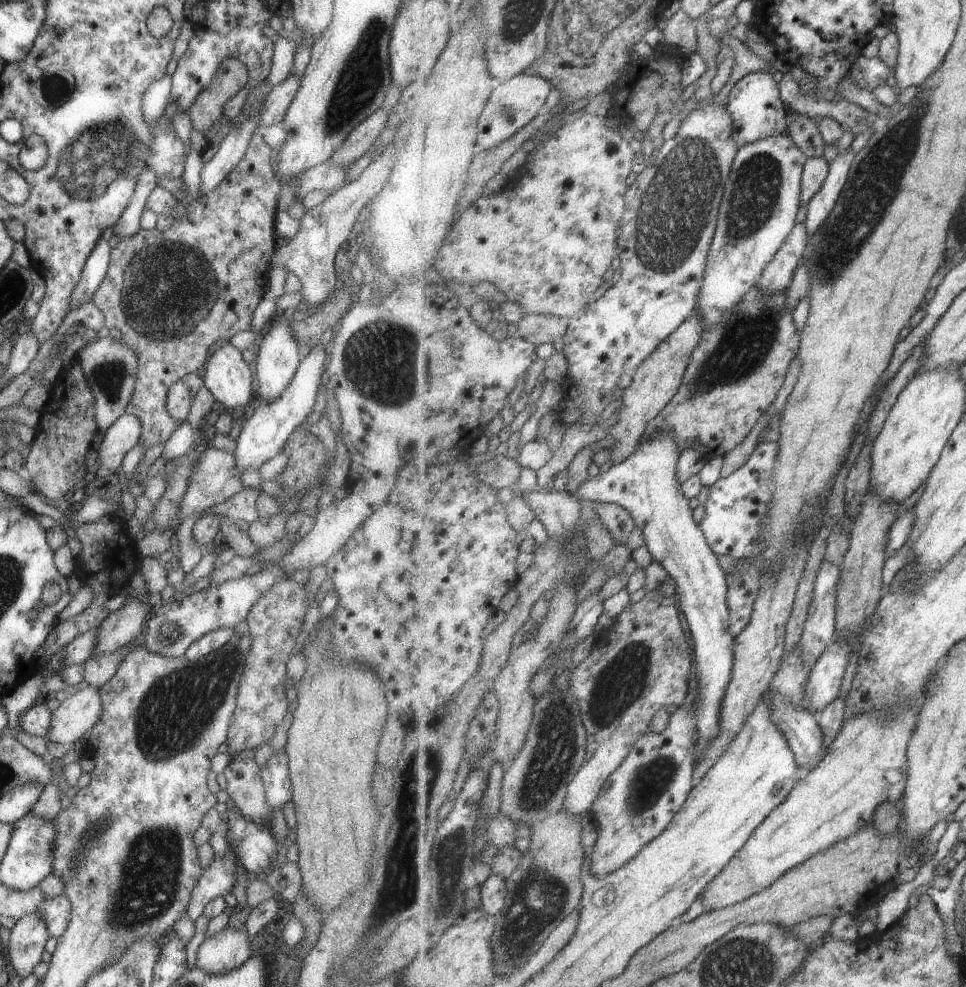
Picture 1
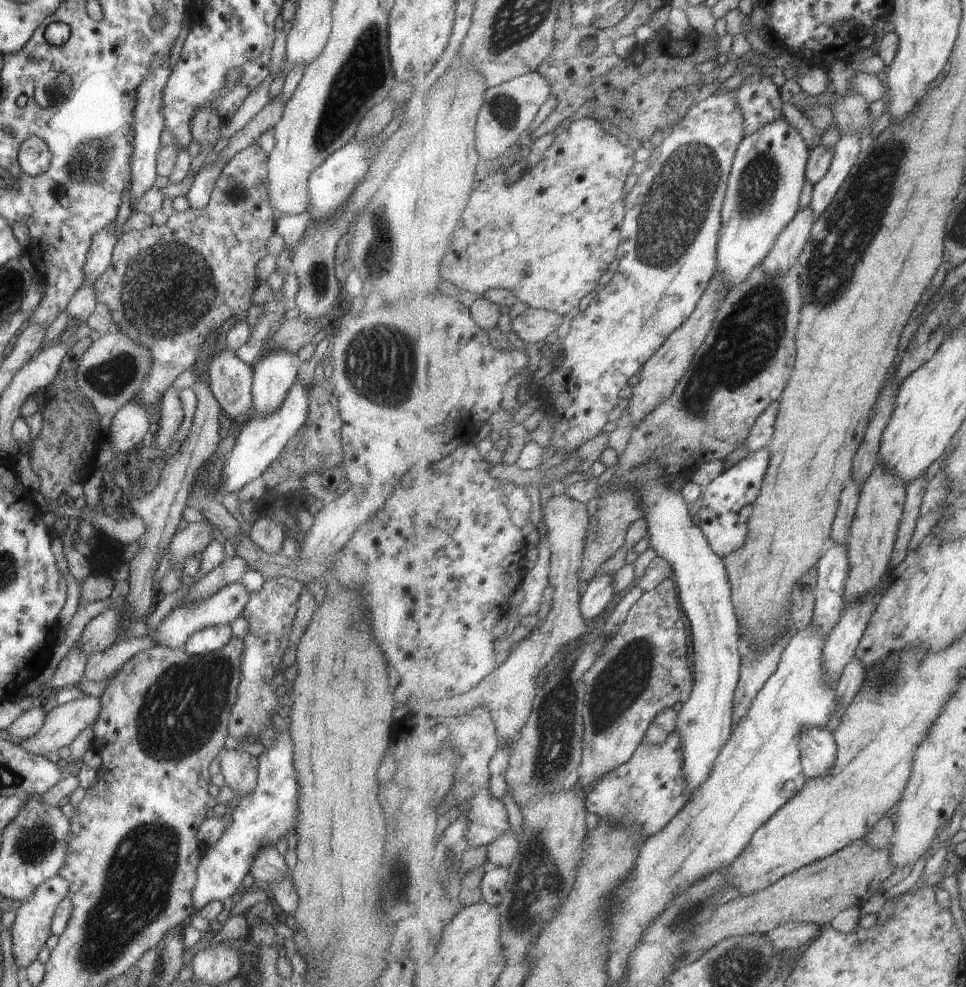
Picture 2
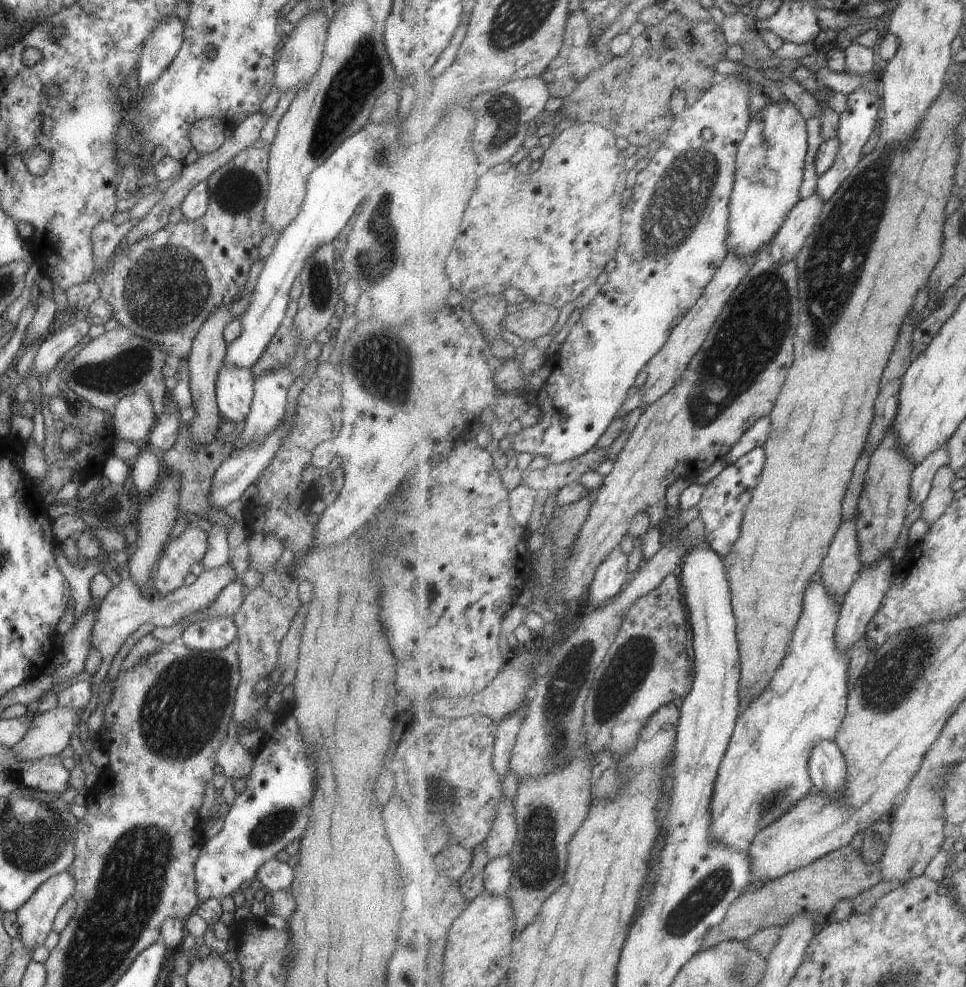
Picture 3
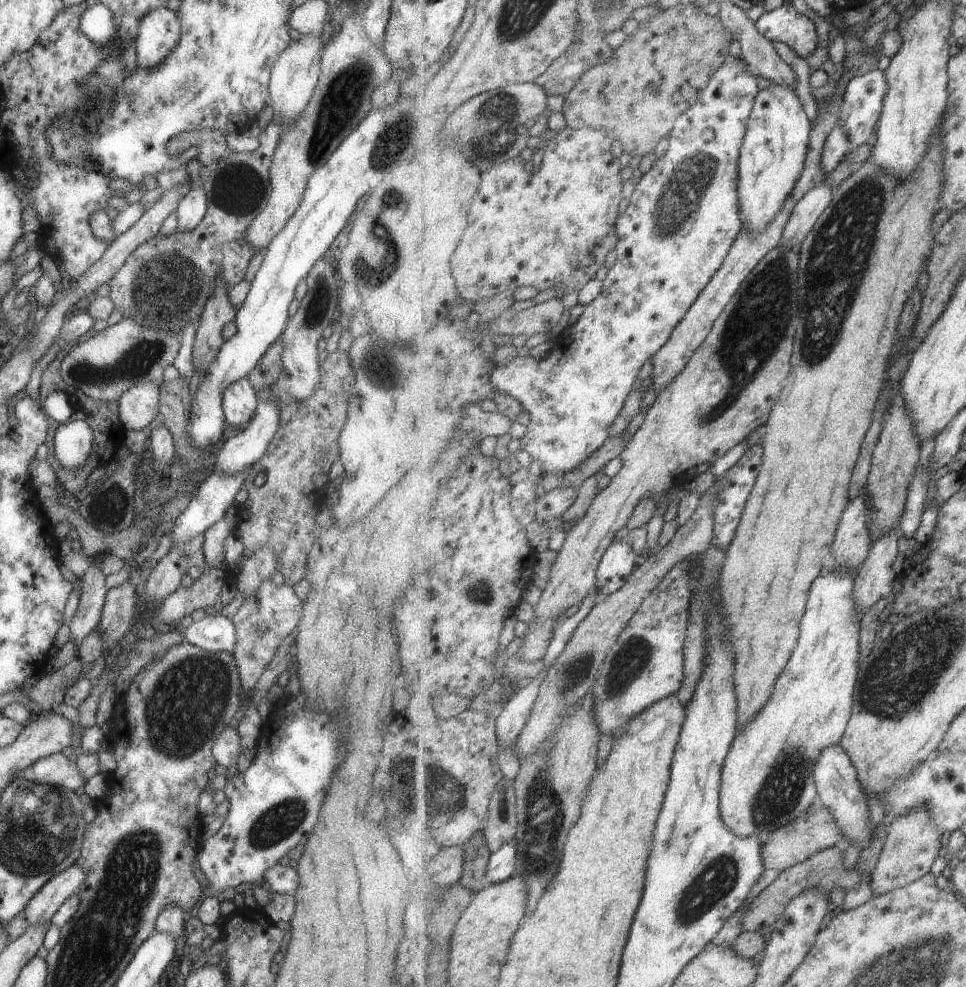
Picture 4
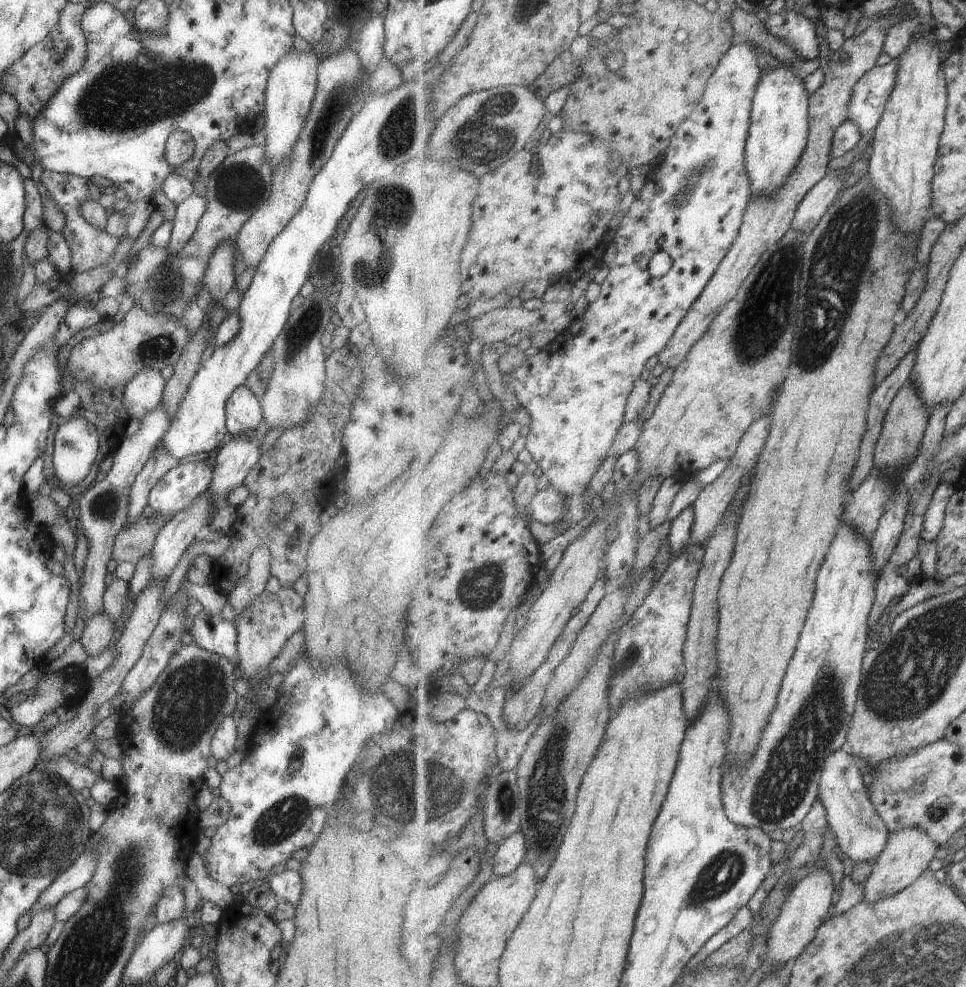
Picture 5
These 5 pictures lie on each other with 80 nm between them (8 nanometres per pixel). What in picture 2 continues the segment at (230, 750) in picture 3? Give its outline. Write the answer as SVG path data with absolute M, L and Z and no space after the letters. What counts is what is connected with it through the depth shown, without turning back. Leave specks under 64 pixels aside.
M235 749L219 754L220 774L226 784L240 800L245 799L256 783L257 758Z

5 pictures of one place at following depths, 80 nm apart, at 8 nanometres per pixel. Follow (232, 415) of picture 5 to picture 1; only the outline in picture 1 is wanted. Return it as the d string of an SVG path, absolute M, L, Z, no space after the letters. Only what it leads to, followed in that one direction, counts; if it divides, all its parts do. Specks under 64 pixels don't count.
M228 341L211 354L203 368L204 387L225 410L239 414L251 400L251 372L240 350Z

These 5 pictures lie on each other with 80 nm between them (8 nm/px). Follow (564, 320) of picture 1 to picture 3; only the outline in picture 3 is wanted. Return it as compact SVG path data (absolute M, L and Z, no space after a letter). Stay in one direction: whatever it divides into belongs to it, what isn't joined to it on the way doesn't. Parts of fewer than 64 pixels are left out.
M535 303L528 309L521 309L508 315L503 327L524 340L535 340L550 334L559 320L559 309L554 306Z

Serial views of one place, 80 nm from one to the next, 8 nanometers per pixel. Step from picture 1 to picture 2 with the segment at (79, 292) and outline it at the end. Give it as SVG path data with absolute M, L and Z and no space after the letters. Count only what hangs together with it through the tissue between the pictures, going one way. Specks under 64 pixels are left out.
M111 226L99 229L92 236L82 268L84 275L80 284L81 287L93 286L99 276L105 272L116 240Z

